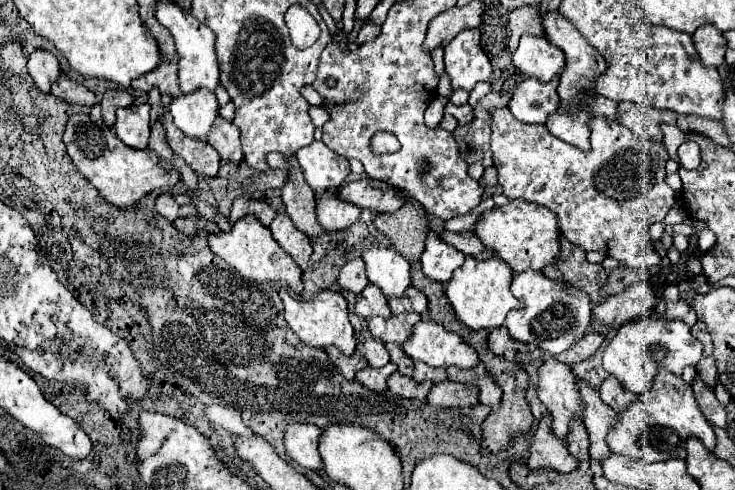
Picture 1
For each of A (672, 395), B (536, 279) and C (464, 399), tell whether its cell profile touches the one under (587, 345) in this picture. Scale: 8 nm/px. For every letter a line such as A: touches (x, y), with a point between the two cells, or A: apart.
A: apart
B: touches (572, 345)
C: apart

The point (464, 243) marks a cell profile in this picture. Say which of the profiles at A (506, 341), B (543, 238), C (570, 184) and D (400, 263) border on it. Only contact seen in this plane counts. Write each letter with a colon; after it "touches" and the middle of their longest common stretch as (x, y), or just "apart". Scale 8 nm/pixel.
A: apart
B: touches (482, 242)
C: apart
D: apart

